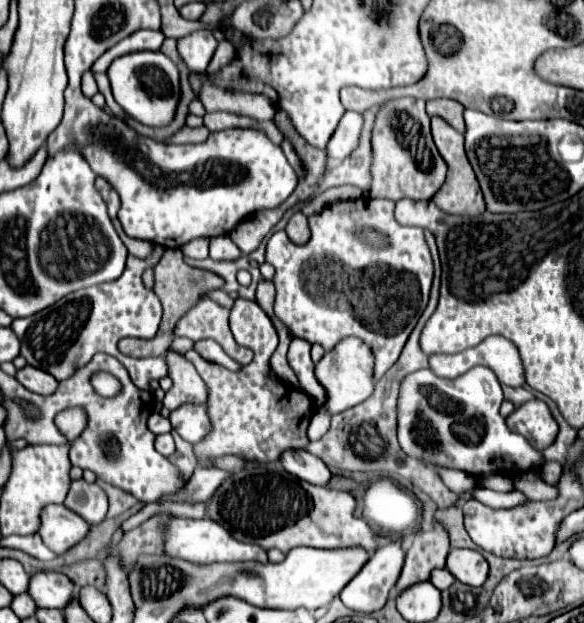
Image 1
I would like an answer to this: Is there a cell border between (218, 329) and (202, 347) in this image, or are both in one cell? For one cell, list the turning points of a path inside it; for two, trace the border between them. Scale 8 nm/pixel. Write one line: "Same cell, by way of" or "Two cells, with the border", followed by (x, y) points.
Two cells, with the border (195, 343), (203, 339), (215, 340), (232, 360), (241, 364), (241, 367)

